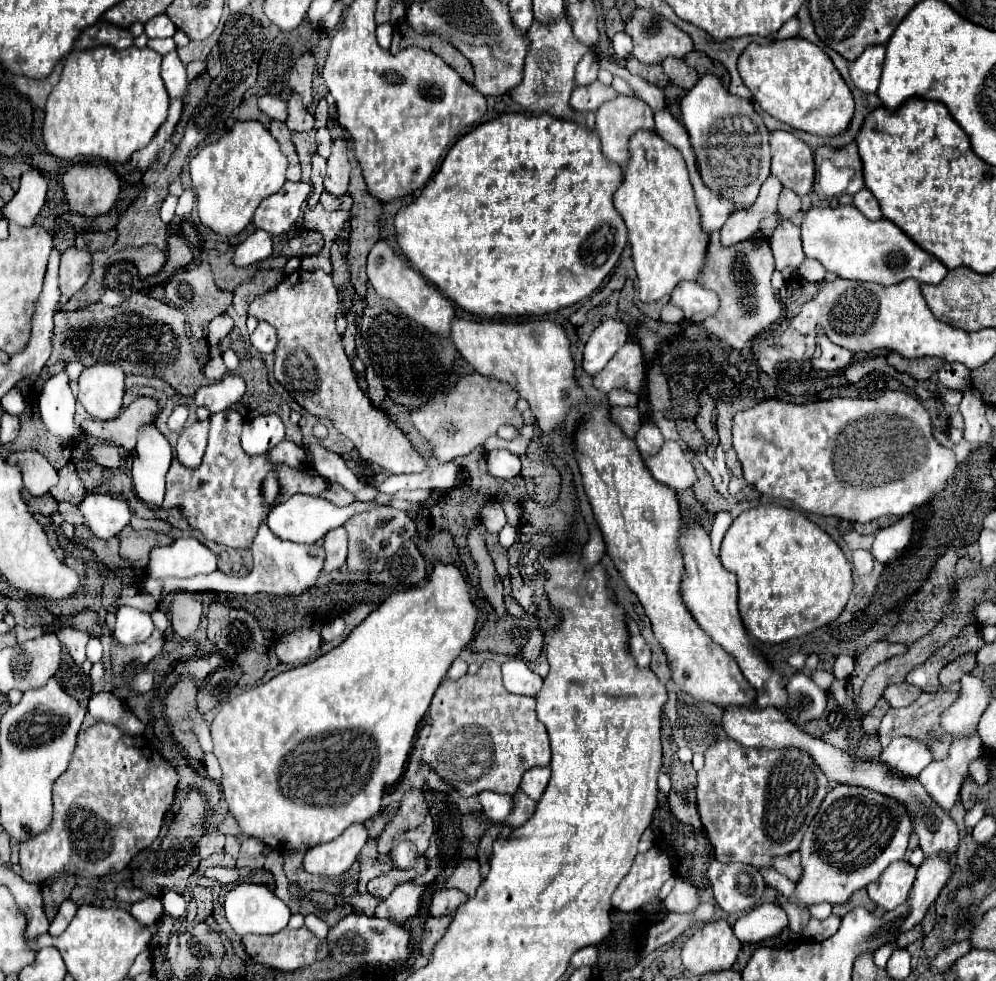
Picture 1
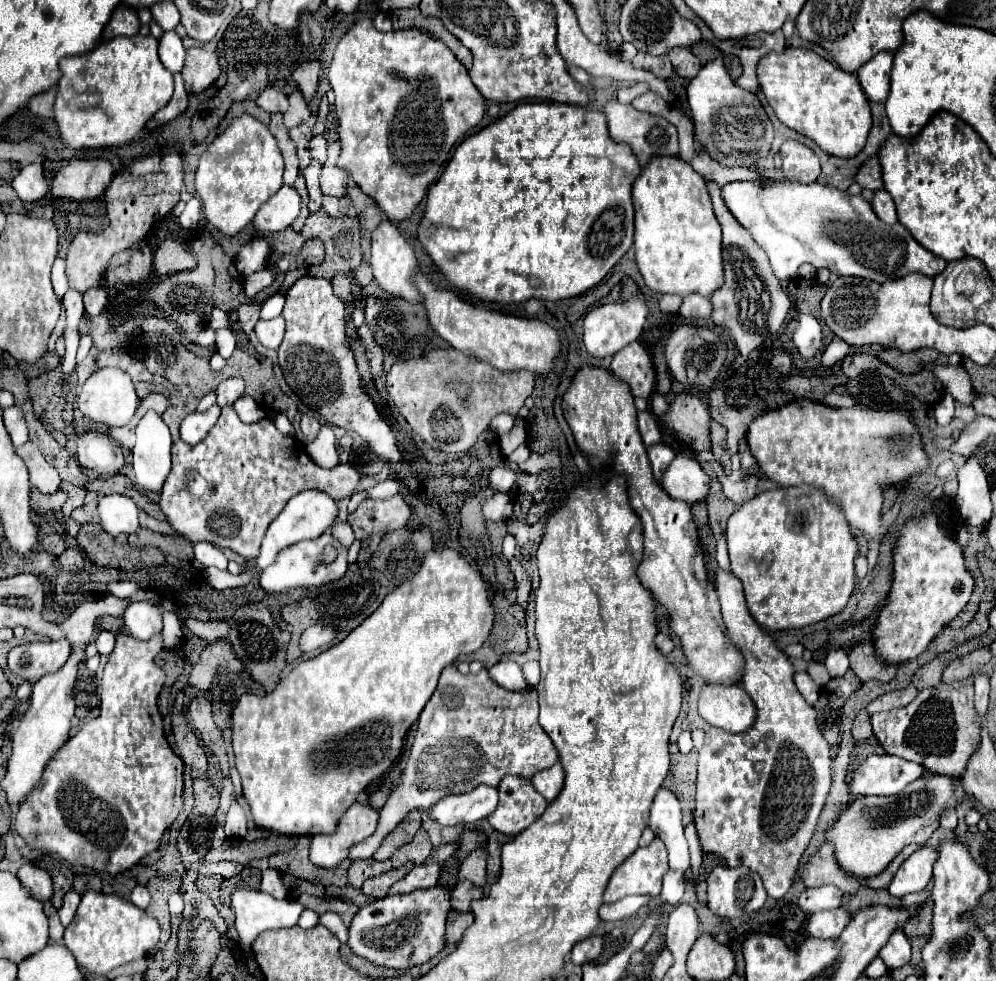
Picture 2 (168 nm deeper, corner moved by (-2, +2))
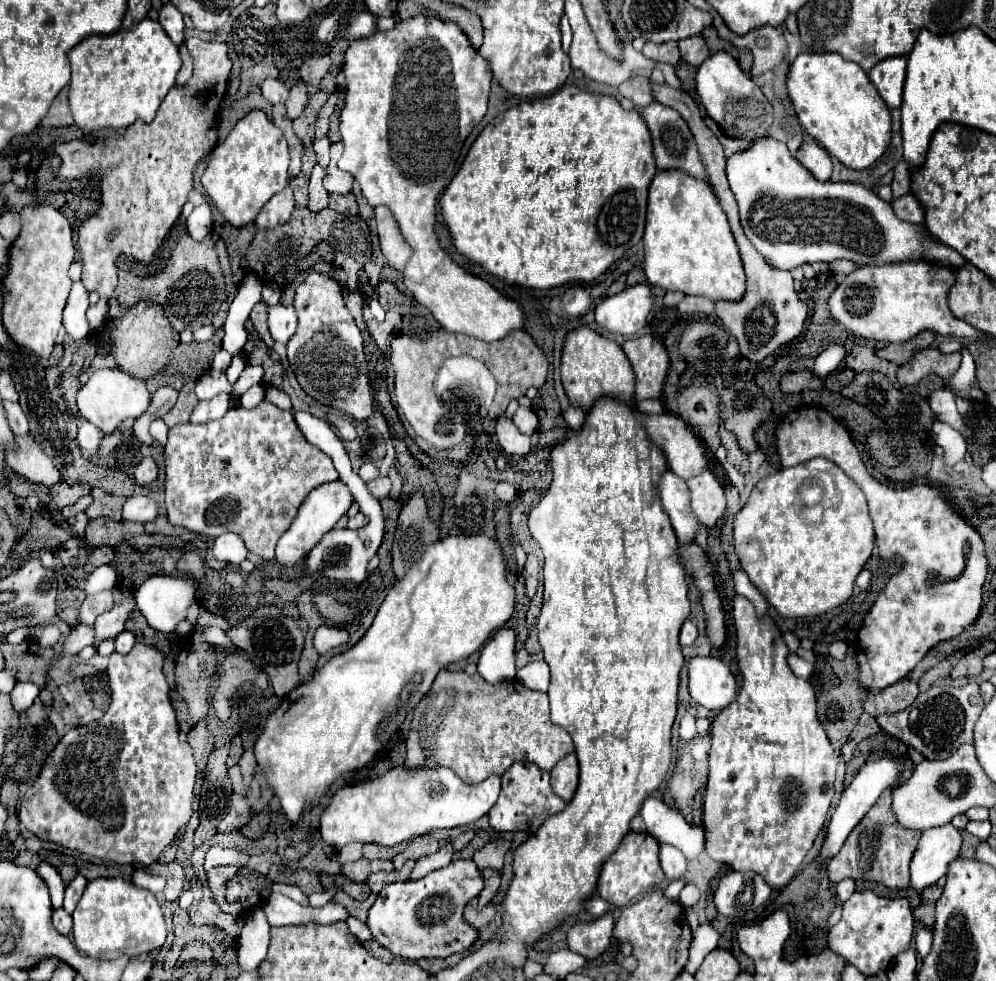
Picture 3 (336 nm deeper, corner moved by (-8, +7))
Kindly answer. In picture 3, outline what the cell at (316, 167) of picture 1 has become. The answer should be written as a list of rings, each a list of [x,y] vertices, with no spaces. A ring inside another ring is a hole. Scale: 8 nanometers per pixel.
[[[320,165],[314,167],[312,175],[310,175],[310,199],[308,199],[308,209],[312,213],[322,211],[324,207],[328,207],[328,191],[322,187],[322,179],[324,179],[324,169]]]

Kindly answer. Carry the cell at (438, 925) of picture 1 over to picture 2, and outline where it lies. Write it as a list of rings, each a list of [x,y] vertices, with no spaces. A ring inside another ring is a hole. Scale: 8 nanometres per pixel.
[[[456,910],[448,912],[448,920],[446,920],[446,946],[454,946],[458,944],[462,932],[472,924],[472,914],[462,914]]]

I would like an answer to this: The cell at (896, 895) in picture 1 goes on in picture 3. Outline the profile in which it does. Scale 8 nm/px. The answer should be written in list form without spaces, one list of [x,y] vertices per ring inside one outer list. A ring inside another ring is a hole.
[[[952,823],[926,829],[910,863],[910,887],[914,891],[922,891],[924,887],[934,885],[948,873],[948,865],[960,855],[960,847],[962,833]]]

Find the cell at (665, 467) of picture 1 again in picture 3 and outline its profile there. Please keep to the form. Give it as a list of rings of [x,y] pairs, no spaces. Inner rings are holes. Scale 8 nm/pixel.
[[[710,471],[690,479],[688,487],[692,493],[694,513],[698,515],[704,527],[712,529],[720,519],[724,519],[724,513],[726,513],[724,487],[718,483],[718,479]]]

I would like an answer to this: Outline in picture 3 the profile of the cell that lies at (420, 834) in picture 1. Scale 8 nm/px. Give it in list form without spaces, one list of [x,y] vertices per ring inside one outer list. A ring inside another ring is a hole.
[[[424,835],[424,837],[418,837],[418,839],[414,839],[414,841],[410,841],[408,843],[408,847],[394,859],[394,863],[396,865],[402,865],[402,863],[406,863],[406,861],[410,861],[410,859],[420,859],[420,857],[426,857],[426,855],[430,855],[430,853],[434,853],[438,849],[438,841],[432,837],[432,835]]]

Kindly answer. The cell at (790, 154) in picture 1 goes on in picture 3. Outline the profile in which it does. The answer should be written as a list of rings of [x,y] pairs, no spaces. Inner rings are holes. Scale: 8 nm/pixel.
[[[804,143],[798,153],[796,153],[796,159],[806,167],[810,169],[810,173],[820,179],[820,181],[830,181],[830,175],[832,175],[832,161],[830,161],[830,155],[818,145],[818,143]]]

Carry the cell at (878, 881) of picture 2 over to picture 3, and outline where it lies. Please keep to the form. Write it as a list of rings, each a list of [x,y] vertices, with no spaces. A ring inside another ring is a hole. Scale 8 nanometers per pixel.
[[[888,749],[870,753],[866,761],[874,761],[878,757],[898,759],[902,763],[902,771],[898,775],[898,783],[894,783],[892,787],[886,787],[882,791],[882,795],[878,797],[876,805],[870,807],[866,817],[848,835],[848,839],[846,839],[844,847],[840,849],[840,853],[830,861],[826,871],[828,871],[828,879],[830,879],[832,885],[842,881],[842,879],[846,879],[846,877],[852,877],[852,879],[864,879],[864,881],[882,881],[886,887],[896,887],[896,889],[910,887],[910,861],[914,857],[914,851],[916,851],[916,845],[918,845],[922,833],[898,825],[898,821],[894,819],[890,797],[892,797],[892,791],[898,785],[902,785],[904,781],[910,779],[910,775],[914,773],[916,765],[908,757],[896,755],[896,753],[888,751]]]

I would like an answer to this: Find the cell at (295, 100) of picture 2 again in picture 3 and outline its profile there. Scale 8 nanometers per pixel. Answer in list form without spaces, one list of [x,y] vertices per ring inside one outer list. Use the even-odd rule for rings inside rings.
[[[296,83],[296,85],[290,89],[290,97],[288,97],[288,101],[286,101],[288,117],[290,117],[290,119],[296,119],[296,117],[304,111],[306,101],[308,101],[306,85],[304,85],[304,83]]]

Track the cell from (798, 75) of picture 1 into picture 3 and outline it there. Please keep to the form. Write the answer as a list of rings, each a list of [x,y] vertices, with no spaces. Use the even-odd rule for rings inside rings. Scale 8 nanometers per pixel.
[[[800,53],[796,61],[790,65],[786,77],[786,89],[804,131],[810,137],[814,137],[832,157],[836,157],[848,169],[856,169],[856,171],[868,169],[888,149],[892,139],[890,109],[878,95],[868,73],[864,73],[862,67],[858,67],[856,63],[846,61],[840,53]]]

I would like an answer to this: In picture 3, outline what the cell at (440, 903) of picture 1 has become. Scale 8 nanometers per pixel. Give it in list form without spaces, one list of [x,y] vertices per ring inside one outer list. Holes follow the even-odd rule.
[[[484,869],[482,871],[482,875],[484,875],[484,879],[486,879],[486,887],[482,889],[482,893],[480,893],[480,897],[478,897],[478,901],[482,903],[482,907],[486,905],[486,903],[490,903],[492,901],[492,897],[498,893],[498,889],[500,889],[500,871],[494,871],[494,869]]]

